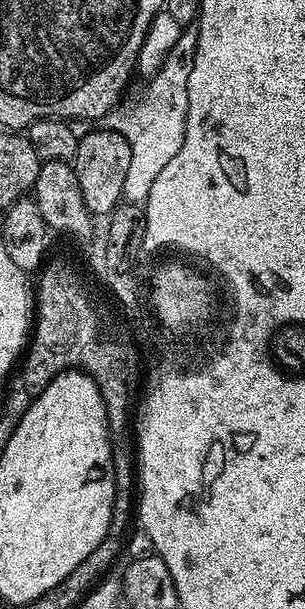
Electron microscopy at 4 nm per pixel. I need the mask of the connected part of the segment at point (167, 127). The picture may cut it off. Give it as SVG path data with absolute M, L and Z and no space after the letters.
M184 27L164 64L146 81L147 89L140 94L139 100L114 107L105 117L106 127L121 133L129 142L131 153L129 171L125 173L124 201L146 201L149 190L153 190L153 182L157 182L161 170L165 170L165 166L169 166L169 161L177 155L177 150L181 150L181 142L185 142L189 114L189 73L193 70L198 37L194 27Z

